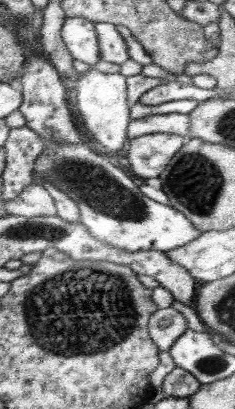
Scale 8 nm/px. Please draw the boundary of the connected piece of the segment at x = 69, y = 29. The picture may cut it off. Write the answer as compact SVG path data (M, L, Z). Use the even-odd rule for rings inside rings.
M66 17L61 37L74 59L83 61L91 67L102 60L99 40L92 21L84 17Z

